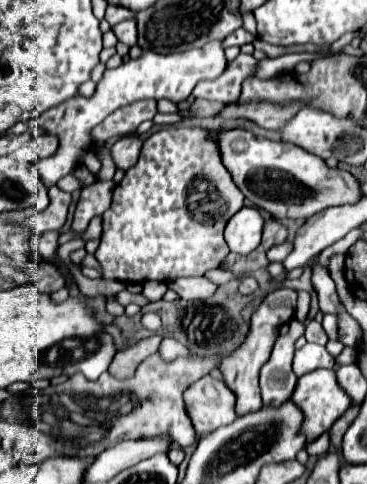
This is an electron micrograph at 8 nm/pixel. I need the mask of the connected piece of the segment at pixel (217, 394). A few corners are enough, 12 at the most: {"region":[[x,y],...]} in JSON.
{"region":[[202,376],[184,392],[200,436],[236,420],[232,390]]}

